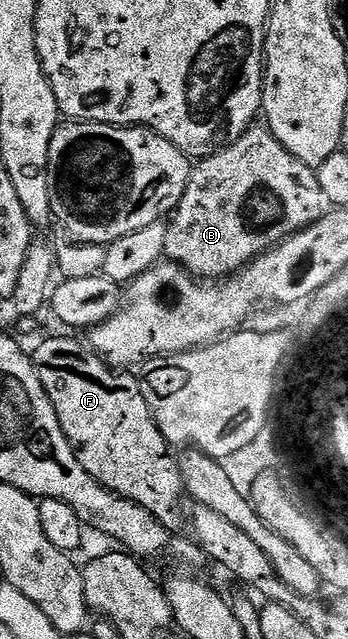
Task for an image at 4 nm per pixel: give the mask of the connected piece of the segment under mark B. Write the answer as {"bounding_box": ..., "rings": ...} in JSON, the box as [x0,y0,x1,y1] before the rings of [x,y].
{"bounding_box":[165,126,330,282],"rings":[[[265,126],[248,128],[234,144],[196,161],[190,171],[187,190],[167,224],[165,256],[180,264],[192,276],[210,282],[232,277],[246,264],[289,236],[303,231],[321,219],[330,207],[329,199],[319,186],[316,171],[288,152]]]}

